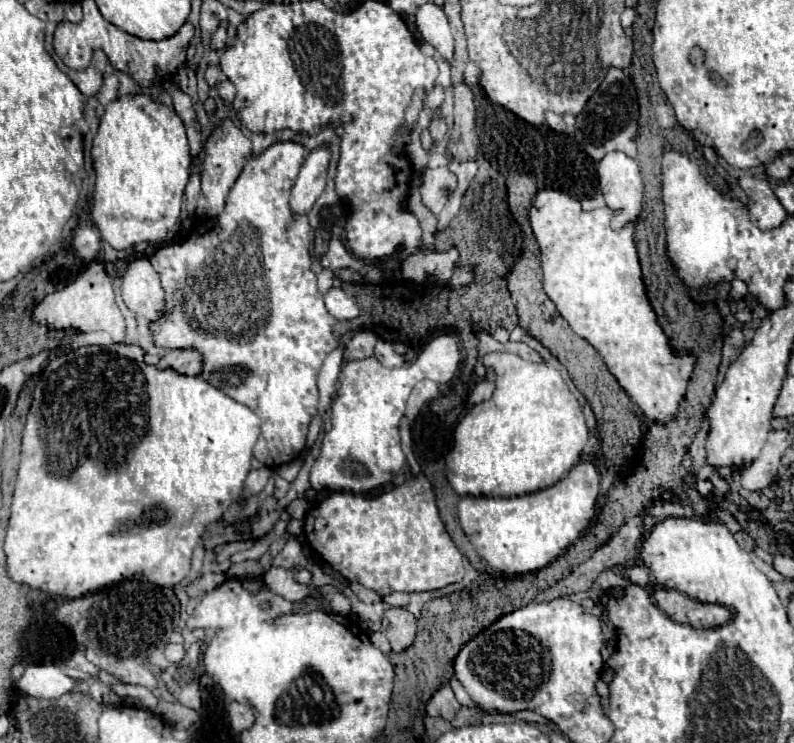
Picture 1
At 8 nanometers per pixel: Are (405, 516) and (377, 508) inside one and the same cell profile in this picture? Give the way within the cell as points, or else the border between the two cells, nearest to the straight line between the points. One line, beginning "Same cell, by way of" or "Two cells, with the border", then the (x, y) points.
Same cell, by way of (404, 521)

